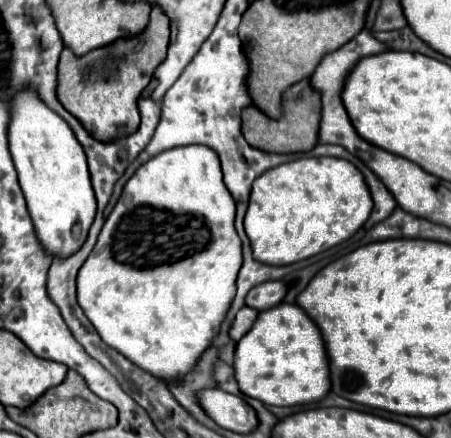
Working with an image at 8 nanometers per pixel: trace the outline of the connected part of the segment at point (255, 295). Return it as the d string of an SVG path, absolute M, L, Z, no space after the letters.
M264 282L252 288L246 296L246 306L256 308L258 312L268 310L272 306L278 306L286 296L286 284L284 282Z

